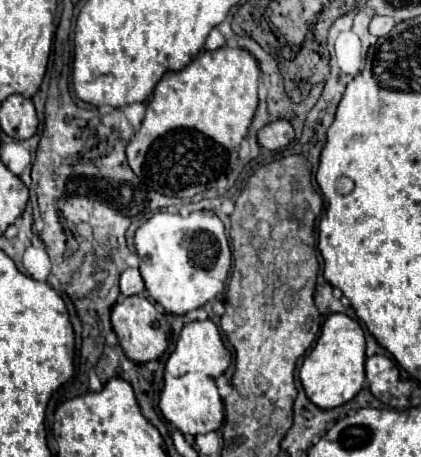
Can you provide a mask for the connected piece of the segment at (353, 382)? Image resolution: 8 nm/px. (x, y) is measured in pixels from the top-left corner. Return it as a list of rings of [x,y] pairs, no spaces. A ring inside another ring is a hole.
[[[344,313],[330,315],[320,331],[320,337],[300,367],[300,381],[312,403],[320,409],[332,409],[348,403],[364,385],[364,331],[358,321]]]

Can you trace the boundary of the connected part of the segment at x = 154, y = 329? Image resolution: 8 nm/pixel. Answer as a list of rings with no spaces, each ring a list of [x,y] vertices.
[[[132,295],[118,301],[112,309],[112,327],[124,355],[134,363],[148,363],[152,359],[158,359],[168,347],[170,325],[164,313],[160,313],[144,295]]]

